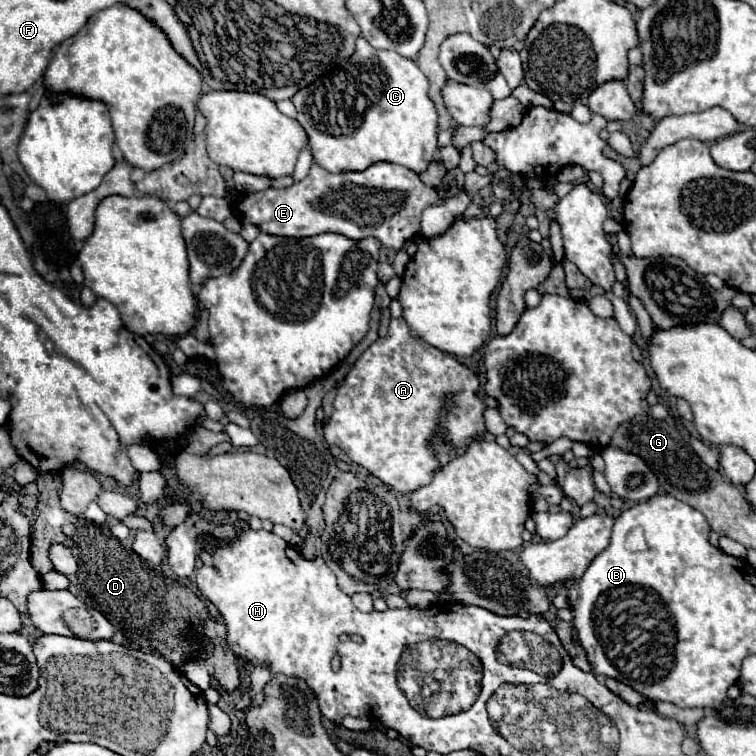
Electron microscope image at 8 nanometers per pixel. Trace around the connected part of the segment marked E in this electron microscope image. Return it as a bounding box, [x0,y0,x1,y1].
[237,162,441,250]

